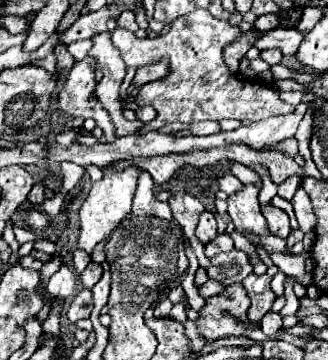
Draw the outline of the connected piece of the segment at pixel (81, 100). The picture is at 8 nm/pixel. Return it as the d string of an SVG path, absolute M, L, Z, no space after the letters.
M84 58L82 62L76 62L70 70L66 82L60 88L58 94L58 110L68 116L82 116L82 118L94 118L96 124L104 130L104 136L108 142L116 140L112 122L108 114L104 114L98 98L92 98L92 92L96 88L94 80L94 66L92 58Z

